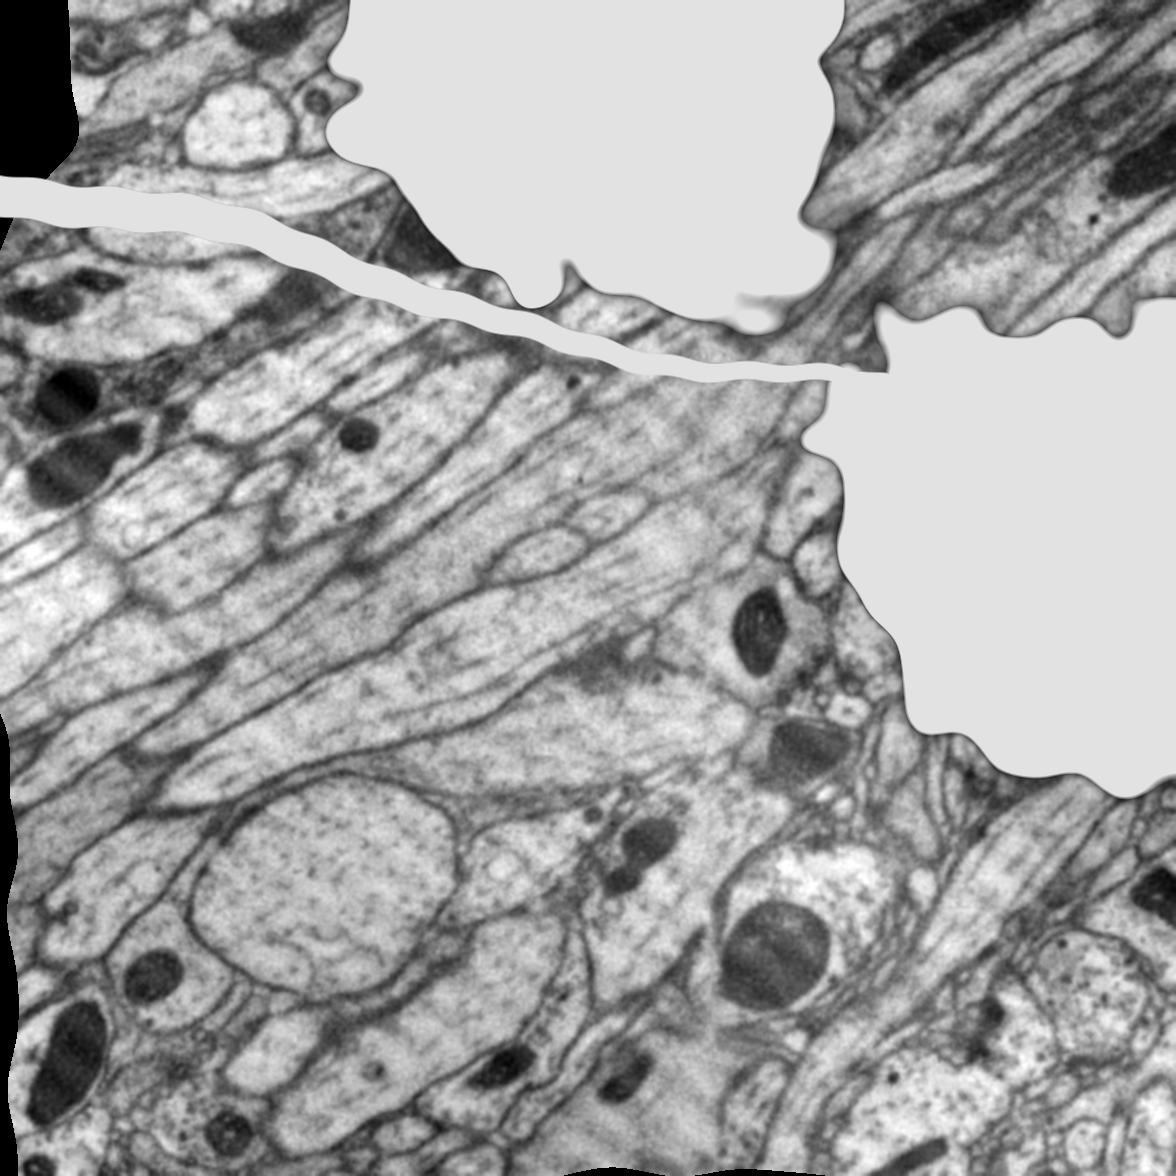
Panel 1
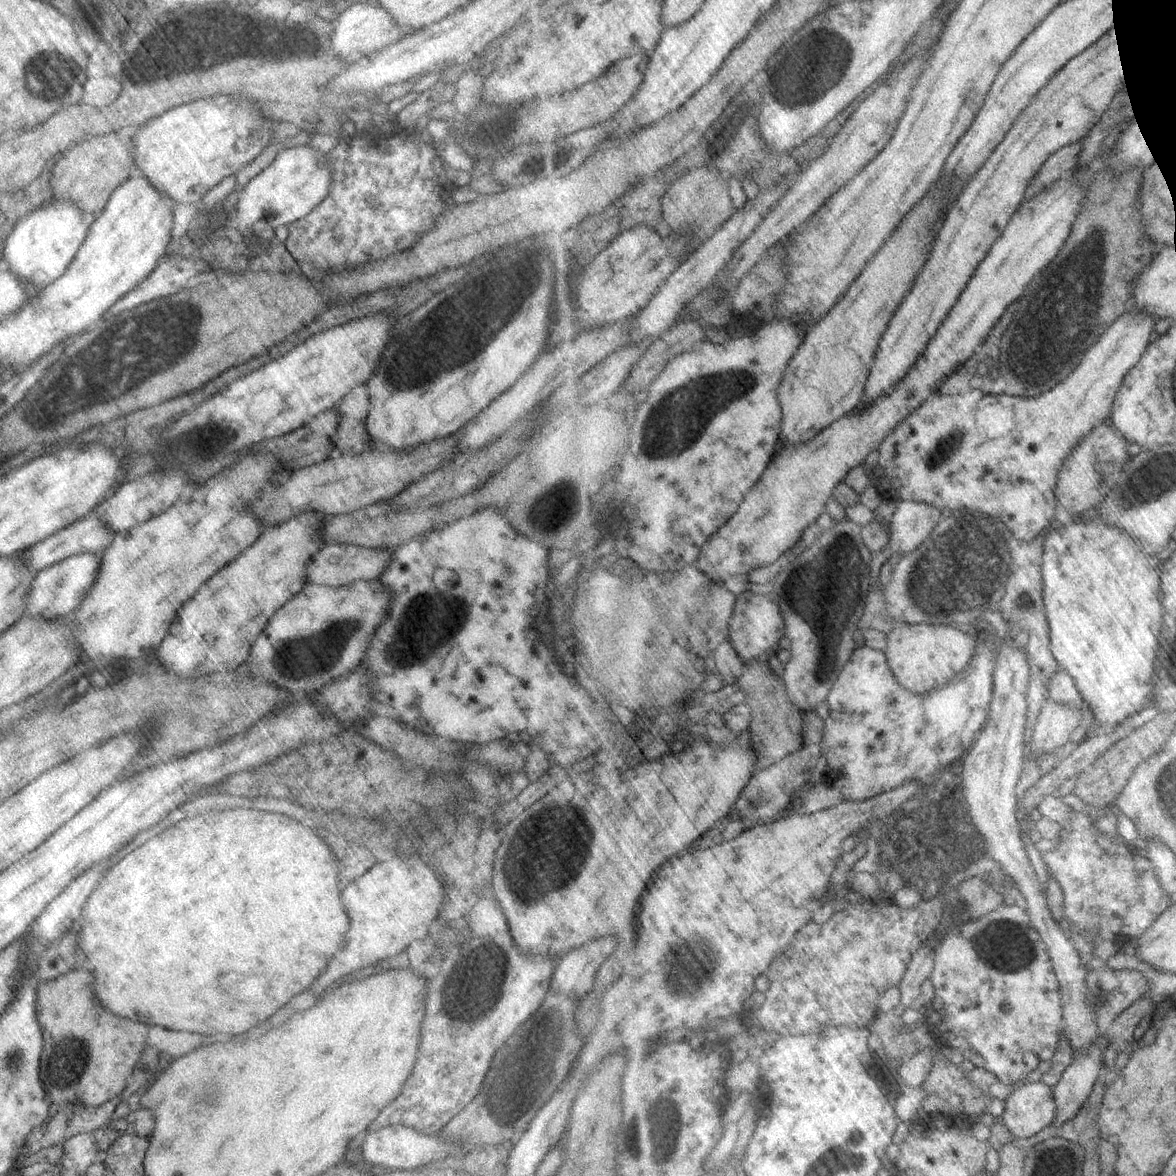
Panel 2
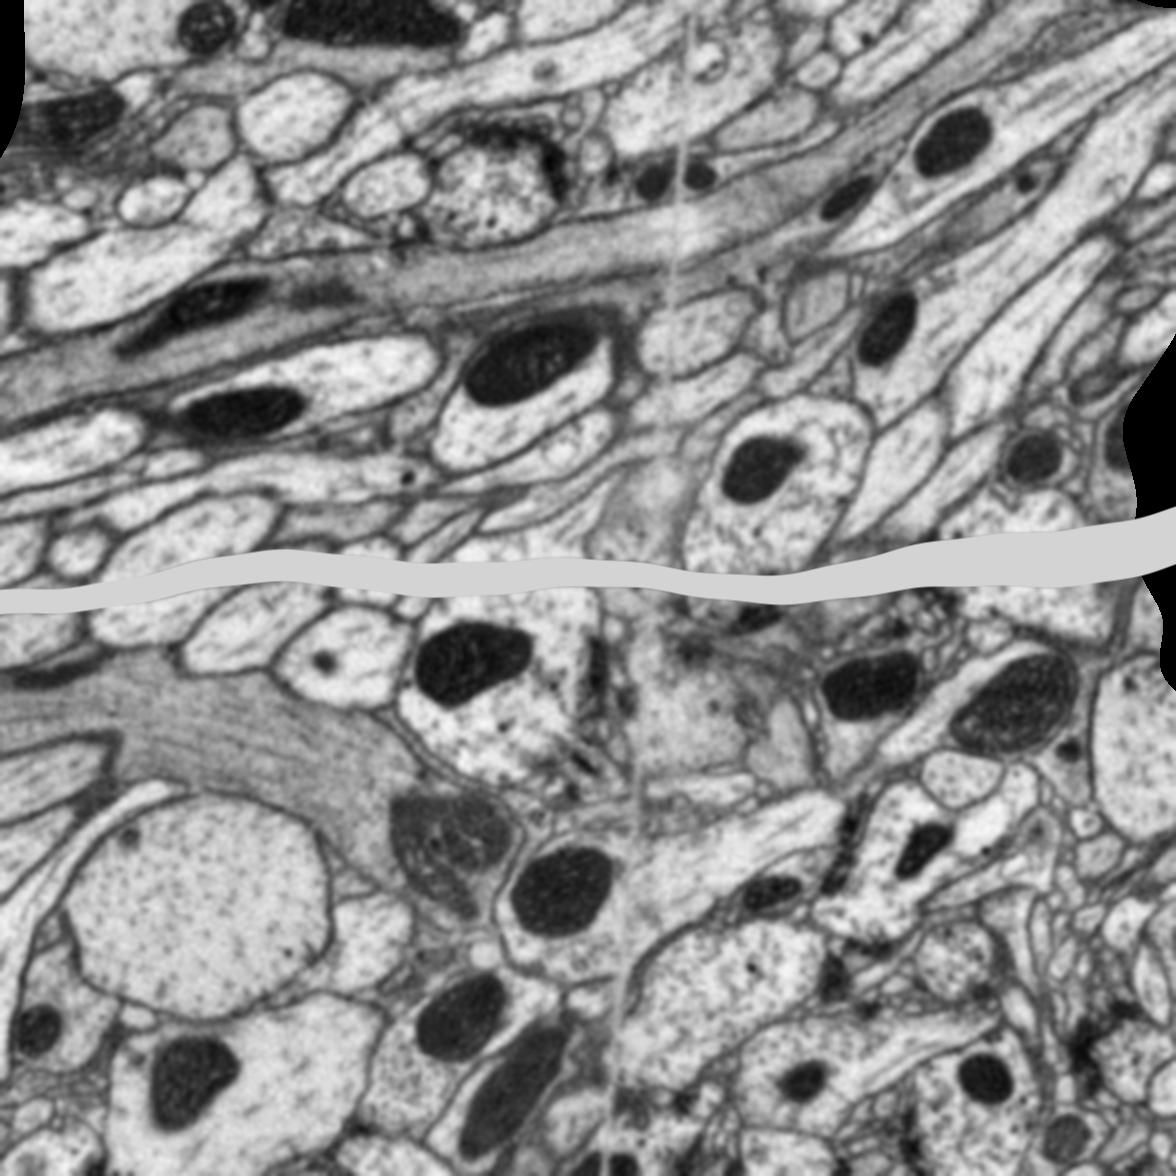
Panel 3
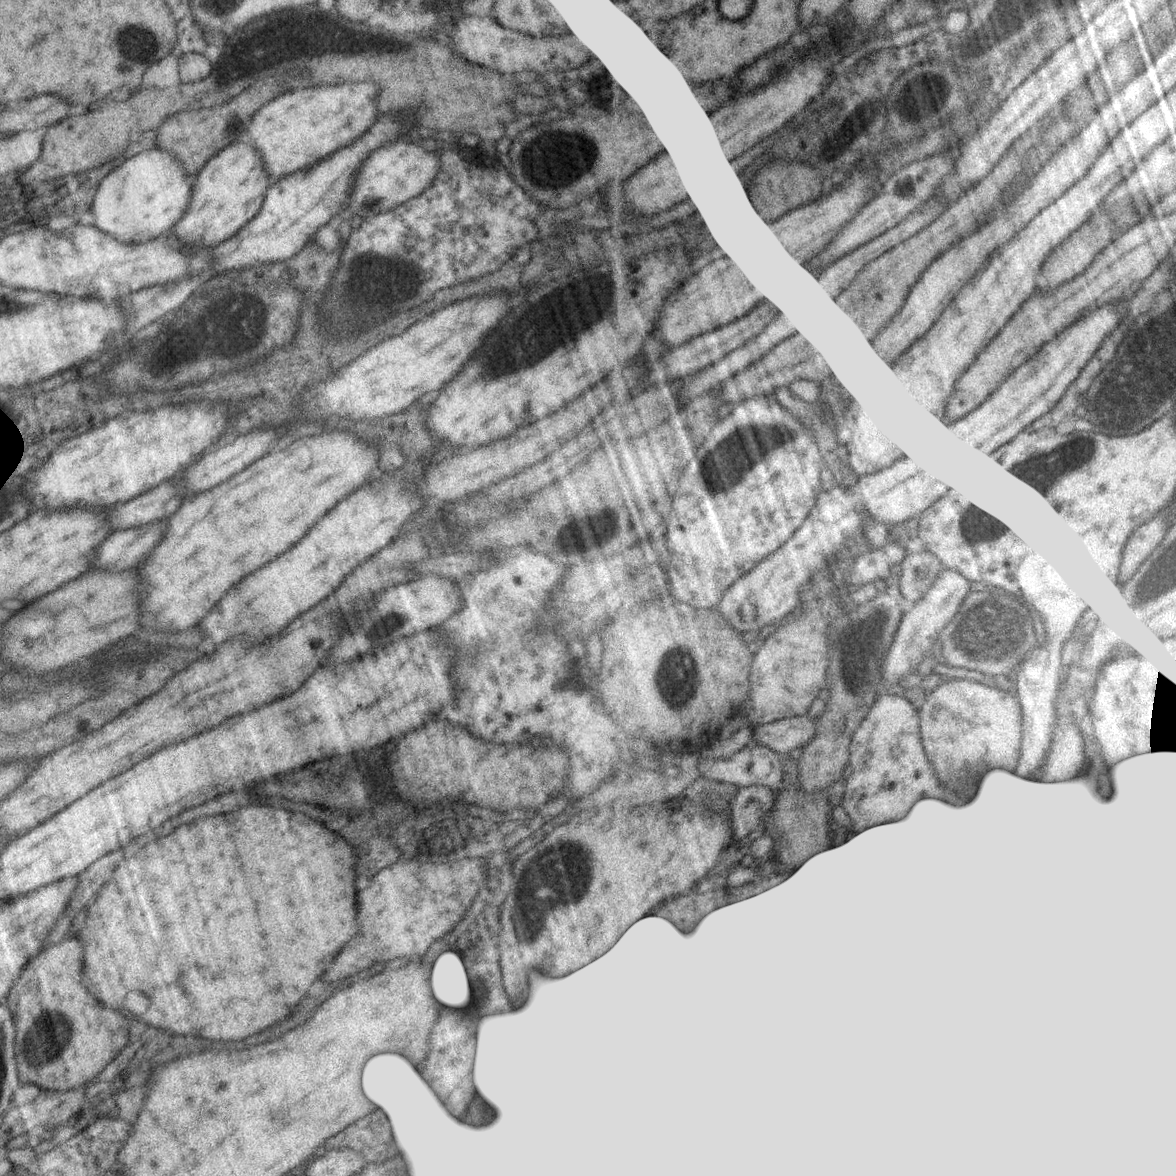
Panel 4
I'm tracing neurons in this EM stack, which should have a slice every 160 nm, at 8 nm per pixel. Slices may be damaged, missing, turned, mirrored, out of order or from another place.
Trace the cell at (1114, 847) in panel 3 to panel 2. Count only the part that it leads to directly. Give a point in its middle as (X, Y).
(1056, 723)

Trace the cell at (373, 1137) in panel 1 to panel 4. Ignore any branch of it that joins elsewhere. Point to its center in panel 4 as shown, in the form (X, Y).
(336, 1166)

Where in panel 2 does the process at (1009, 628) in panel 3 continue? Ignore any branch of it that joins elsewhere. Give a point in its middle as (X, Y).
(914, 523)

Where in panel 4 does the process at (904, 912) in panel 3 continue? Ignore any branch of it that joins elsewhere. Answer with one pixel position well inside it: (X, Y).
(896, 801)

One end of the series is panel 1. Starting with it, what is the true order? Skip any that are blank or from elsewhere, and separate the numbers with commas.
1, 4, 2, 3

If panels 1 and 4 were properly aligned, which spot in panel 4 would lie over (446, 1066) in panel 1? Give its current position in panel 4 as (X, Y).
(350, 1109)

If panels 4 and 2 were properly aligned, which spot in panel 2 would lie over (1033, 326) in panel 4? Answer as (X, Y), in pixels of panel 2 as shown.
(945, 286)

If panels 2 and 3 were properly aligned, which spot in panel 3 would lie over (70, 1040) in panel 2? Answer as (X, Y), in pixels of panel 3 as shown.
(54, 999)

